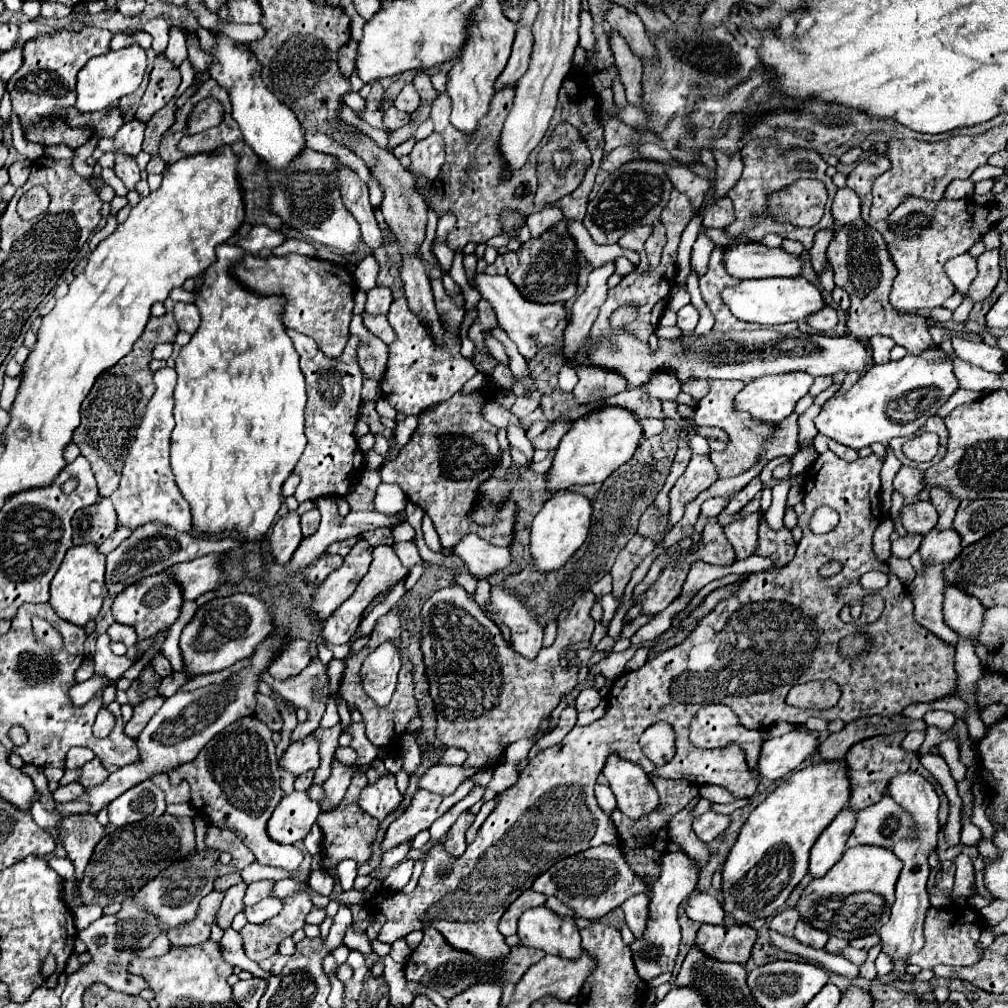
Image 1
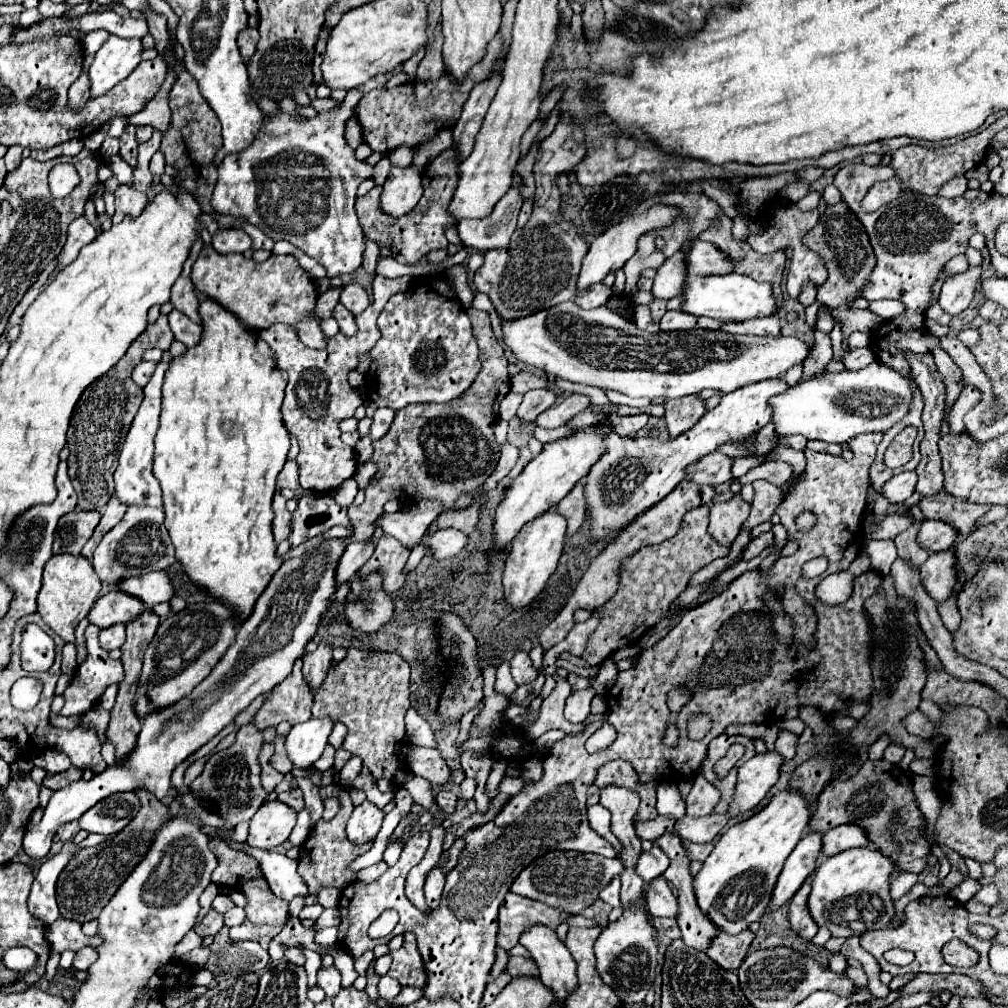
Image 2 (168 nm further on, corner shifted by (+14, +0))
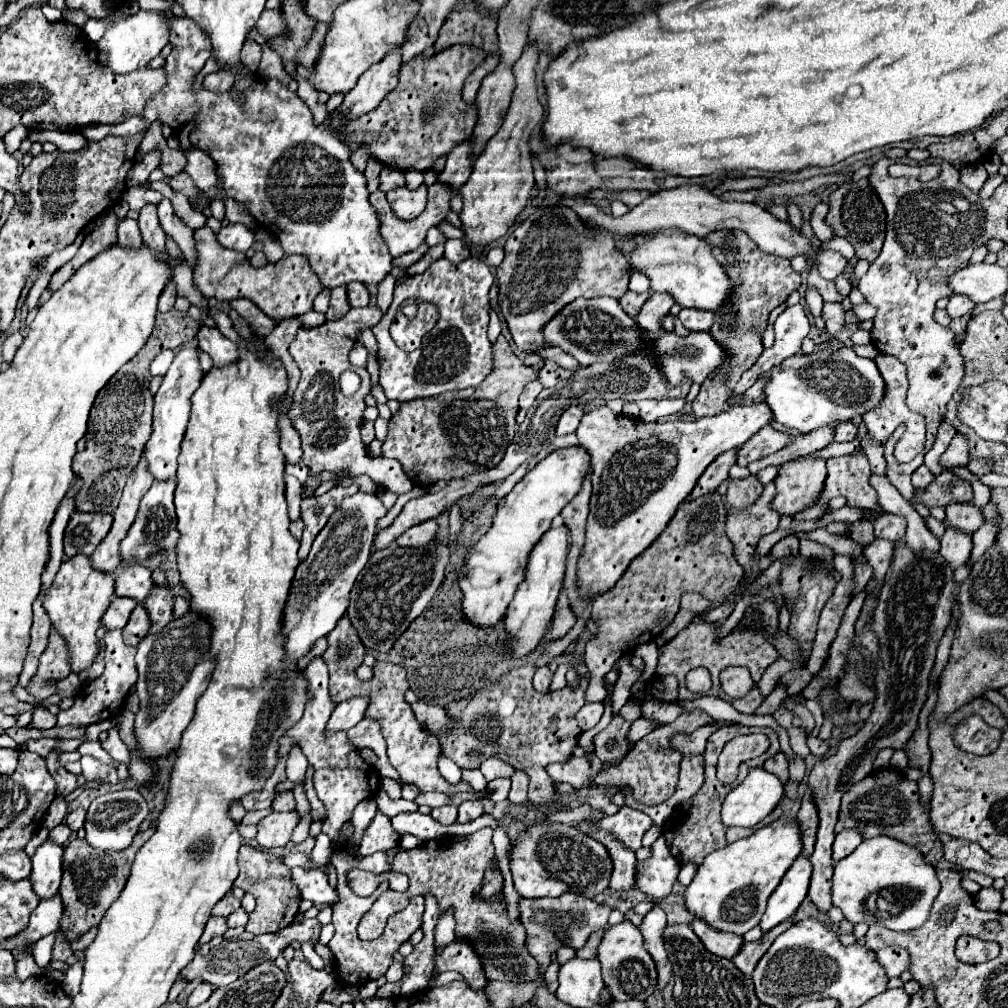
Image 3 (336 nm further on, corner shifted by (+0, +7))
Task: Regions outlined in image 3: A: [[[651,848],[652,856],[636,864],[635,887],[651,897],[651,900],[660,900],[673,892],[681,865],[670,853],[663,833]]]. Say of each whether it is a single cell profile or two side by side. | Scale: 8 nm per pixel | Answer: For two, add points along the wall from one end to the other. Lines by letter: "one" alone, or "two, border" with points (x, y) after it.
A: one

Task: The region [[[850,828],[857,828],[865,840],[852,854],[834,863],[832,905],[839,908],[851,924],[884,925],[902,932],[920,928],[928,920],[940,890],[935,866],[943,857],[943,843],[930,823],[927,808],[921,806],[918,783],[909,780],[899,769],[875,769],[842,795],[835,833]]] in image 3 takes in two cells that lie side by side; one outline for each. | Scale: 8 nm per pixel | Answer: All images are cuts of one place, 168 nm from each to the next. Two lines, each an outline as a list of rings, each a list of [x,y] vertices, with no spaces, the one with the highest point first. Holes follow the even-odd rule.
[[[875,769],[842,795],[835,833],[850,828],[857,828],[864,839],[889,836],[912,846],[932,866],[936,866],[943,857],[942,840],[930,823],[927,808],[921,806],[918,783],[909,780],[899,769]]]
[[[889,836],[865,839],[849,856],[834,863],[831,880],[831,902],[851,924],[884,925],[890,930],[908,931],[920,928],[928,920],[940,890],[935,866],[927,864],[920,851]]]

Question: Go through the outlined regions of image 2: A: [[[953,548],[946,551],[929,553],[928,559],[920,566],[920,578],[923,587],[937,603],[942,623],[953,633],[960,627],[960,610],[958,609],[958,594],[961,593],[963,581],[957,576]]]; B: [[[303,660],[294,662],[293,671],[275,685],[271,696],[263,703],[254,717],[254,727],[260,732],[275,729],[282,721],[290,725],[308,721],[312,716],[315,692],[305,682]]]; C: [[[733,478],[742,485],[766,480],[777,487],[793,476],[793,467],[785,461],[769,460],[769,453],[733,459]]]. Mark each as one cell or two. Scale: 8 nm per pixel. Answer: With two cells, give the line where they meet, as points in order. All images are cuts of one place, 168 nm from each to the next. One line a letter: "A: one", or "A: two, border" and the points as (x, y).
A: two, border (958, 578), (953, 586), (951, 595), (946, 600), (937, 604)
B: one
C: two, border (768, 460), (761, 462), (736, 479)

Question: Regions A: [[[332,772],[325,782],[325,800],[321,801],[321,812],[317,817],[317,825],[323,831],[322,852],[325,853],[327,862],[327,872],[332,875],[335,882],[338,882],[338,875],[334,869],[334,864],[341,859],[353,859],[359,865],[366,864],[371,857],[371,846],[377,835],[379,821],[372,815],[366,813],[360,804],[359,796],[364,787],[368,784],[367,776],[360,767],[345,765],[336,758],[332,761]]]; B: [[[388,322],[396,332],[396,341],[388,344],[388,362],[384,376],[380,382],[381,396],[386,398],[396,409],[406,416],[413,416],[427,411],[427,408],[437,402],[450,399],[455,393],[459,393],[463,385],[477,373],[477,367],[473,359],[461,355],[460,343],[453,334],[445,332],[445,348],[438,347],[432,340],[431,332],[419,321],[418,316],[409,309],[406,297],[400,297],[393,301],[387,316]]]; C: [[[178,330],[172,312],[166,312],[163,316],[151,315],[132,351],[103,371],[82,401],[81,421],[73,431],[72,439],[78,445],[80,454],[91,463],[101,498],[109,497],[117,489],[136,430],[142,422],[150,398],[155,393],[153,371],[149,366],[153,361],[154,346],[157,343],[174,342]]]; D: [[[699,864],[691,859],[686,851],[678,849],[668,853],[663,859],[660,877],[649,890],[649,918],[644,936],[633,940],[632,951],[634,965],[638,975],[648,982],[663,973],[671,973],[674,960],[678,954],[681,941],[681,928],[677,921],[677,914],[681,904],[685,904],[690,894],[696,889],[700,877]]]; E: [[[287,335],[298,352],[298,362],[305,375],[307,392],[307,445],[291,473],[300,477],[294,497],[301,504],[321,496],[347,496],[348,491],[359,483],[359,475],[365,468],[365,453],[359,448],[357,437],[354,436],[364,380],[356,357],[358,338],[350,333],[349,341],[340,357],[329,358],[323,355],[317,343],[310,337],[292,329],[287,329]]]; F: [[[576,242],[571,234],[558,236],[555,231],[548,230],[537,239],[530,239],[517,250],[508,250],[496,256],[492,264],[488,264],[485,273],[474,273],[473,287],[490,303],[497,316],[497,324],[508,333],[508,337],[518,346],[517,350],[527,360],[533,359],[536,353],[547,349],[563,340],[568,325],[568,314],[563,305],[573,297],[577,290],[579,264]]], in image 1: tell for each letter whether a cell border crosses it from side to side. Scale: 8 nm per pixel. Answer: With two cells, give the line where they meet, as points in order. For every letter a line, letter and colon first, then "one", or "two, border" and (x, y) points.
A: two, border (350, 766), (349, 783), (342, 797), (332, 808), (321, 811)
B: one
C: one
D: one
E: one
F: two, border (485, 273), (504, 274), (515, 284), (516, 289), (521, 294), (532, 301), (563, 303)

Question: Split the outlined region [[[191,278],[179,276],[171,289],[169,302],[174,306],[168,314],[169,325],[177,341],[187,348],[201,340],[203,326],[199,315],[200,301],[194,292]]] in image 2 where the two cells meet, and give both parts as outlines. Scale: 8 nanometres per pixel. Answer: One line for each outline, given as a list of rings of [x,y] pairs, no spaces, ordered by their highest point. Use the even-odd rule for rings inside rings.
[[[179,276],[174,282],[171,289],[169,302],[174,306],[174,309],[194,320],[197,325],[202,325],[201,316],[199,315],[200,301],[194,292],[194,284],[191,278]]]
[[[177,309],[168,314],[168,319],[175,340],[182,342],[185,347],[194,347],[201,340],[203,326],[197,325],[194,320],[190,320]]]

